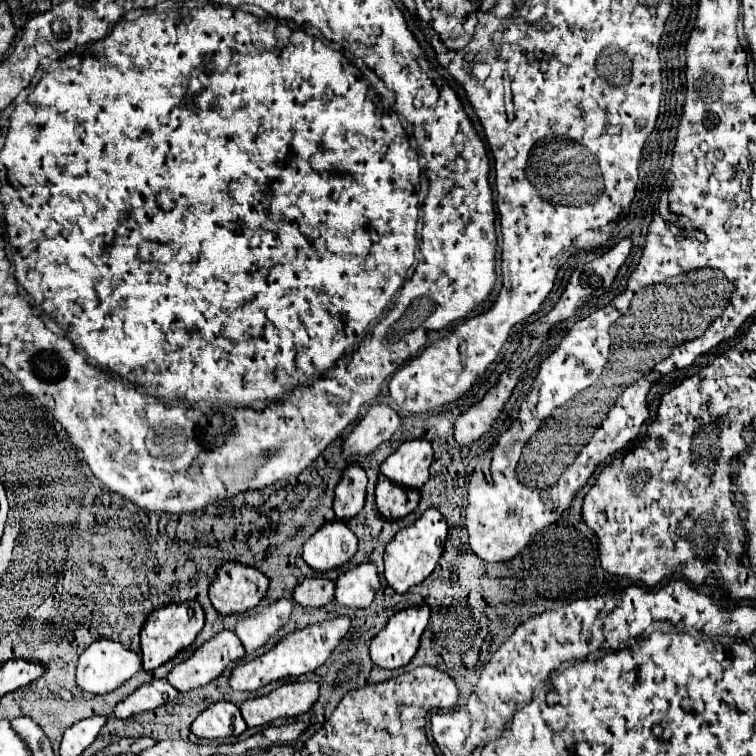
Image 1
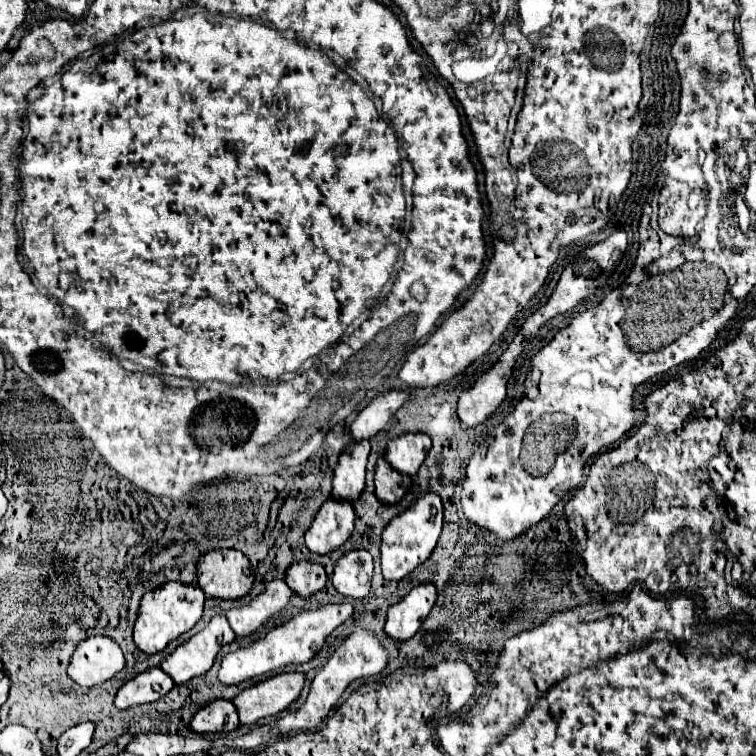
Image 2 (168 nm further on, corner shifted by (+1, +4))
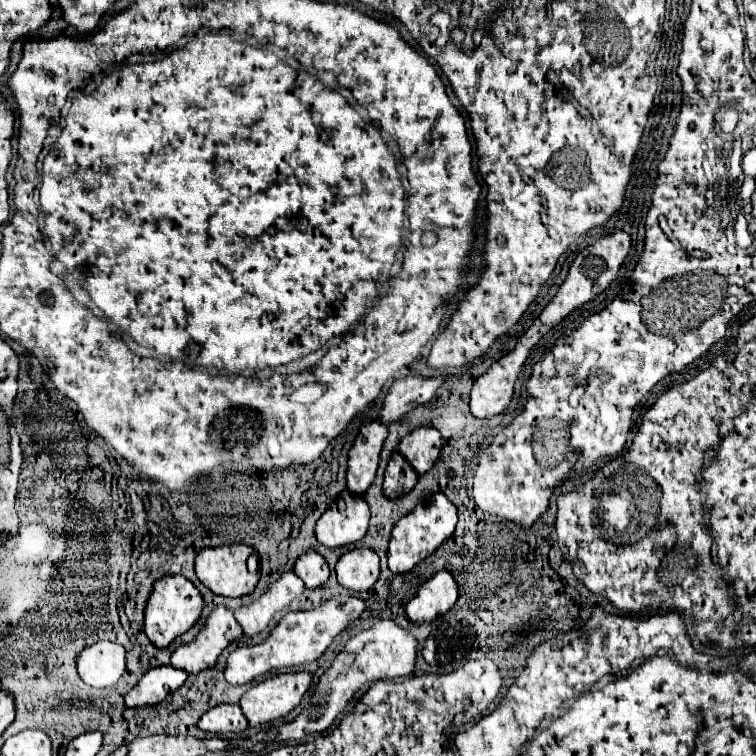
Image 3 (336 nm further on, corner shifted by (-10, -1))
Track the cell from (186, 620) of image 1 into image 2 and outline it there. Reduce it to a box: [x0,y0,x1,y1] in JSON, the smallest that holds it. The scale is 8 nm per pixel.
[135,582,205,654]

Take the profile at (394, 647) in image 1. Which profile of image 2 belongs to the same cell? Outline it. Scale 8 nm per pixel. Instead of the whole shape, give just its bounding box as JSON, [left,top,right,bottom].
[385,582,437,642]

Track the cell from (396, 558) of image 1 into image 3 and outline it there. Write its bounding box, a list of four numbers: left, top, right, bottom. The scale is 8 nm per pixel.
[388,493,458,573]

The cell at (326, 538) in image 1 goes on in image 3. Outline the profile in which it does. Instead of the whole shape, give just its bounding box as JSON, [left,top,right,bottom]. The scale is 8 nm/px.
[316,489,370,549]

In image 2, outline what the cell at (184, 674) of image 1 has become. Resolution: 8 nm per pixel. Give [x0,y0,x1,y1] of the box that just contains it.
[161,616,235,684]

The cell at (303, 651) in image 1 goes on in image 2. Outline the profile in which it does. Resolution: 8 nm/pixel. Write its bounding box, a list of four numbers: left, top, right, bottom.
[219,602,353,684]

